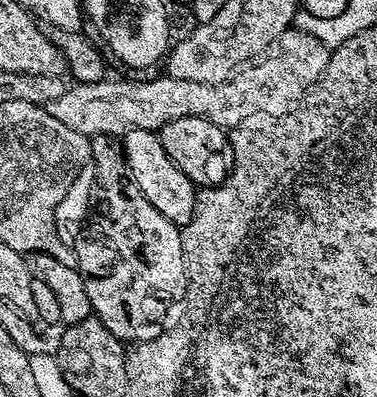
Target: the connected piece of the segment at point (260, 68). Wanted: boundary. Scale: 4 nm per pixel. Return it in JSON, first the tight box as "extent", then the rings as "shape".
{"extent":[49,26,331,138],"shape":[[[291,26],[278,39],[273,54],[259,59],[253,66],[243,67],[222,84],[184,82],[184,78],[165,74],[159,74],[155,80],[107,78],[91,84],[74,82],[64,90],[64,94],[60,94],[60,98],[56,98],[54,104],[49,105],[49,109],[59,122],[64,122],[64,126],[87,138],[118,138],[128,130],[161,130],[176,118],[189,116],[204,118],[224,130],[233,130],[253,121],[250,120],[253,116],[281,118],[294,111],[302,103],[302,97],[324,74],[330,54],[331,49],[324,42]]]}

